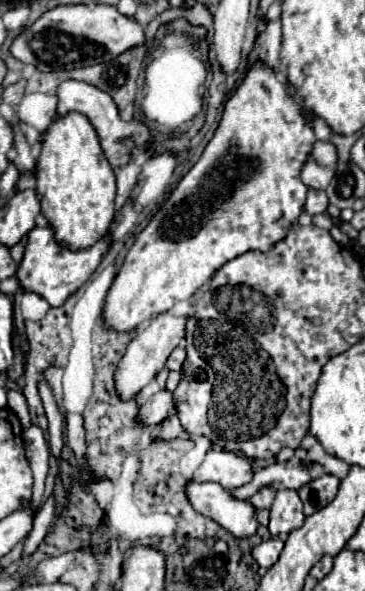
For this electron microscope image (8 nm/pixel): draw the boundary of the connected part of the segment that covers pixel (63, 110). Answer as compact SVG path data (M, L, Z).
M79 80L61 82L61 84L59 84L59 90L57 90L57 96L59 96L59 106L57 106L57 112L59 112L59 114L67 114L69 110L77 110L77 112L85 114L85 116L91 120L93 128L97 130L97 134L99 134L99 138L101 138L101 146L103 146L103 150L105 150L105 156L107 156L111 168L115 168L115 166L117 166L117 168L119 168L119 166L127 166L127 164L133 160L133 154L131 154L131 150L133 150L133 140L125 140L125 138L133 136L137 128L145 128L145 126L141 126L141 124L143 124L141 120L133 118L133 120L125 122L125 120L119 116L119 108L117 108L117 104L113 104L113 98L111 98L107 92L103 92L103 90L99 90L97 86L91 86L91 84L87 84L87 82L79 82Z

